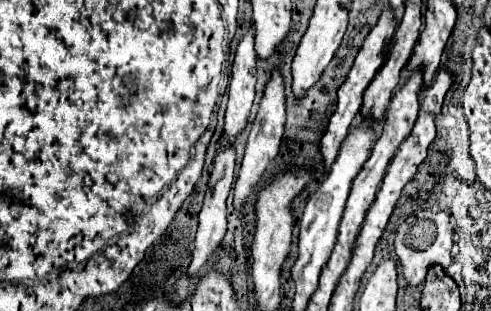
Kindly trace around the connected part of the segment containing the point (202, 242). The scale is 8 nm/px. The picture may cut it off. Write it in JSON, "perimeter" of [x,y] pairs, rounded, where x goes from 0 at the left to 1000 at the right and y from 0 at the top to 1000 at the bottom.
{"perimeter":[[[477,476],[444,482],[444,495],[436,502],[424,605],[420,605],[420,624],[415,624],[415,656],[411,656],[411,675],[403,682],[399,797],[395,797],[395,830],[391,830],[391,849],[387,849],[387,881],[407,875],[407,862],[420,849],[420,836],[432,823],[432,810],[444,797],[444,785],[452,778],[452,765],[460,752],[460,637],[464,637],[473,585],[477,585],[477,502],[481,502]]]}

